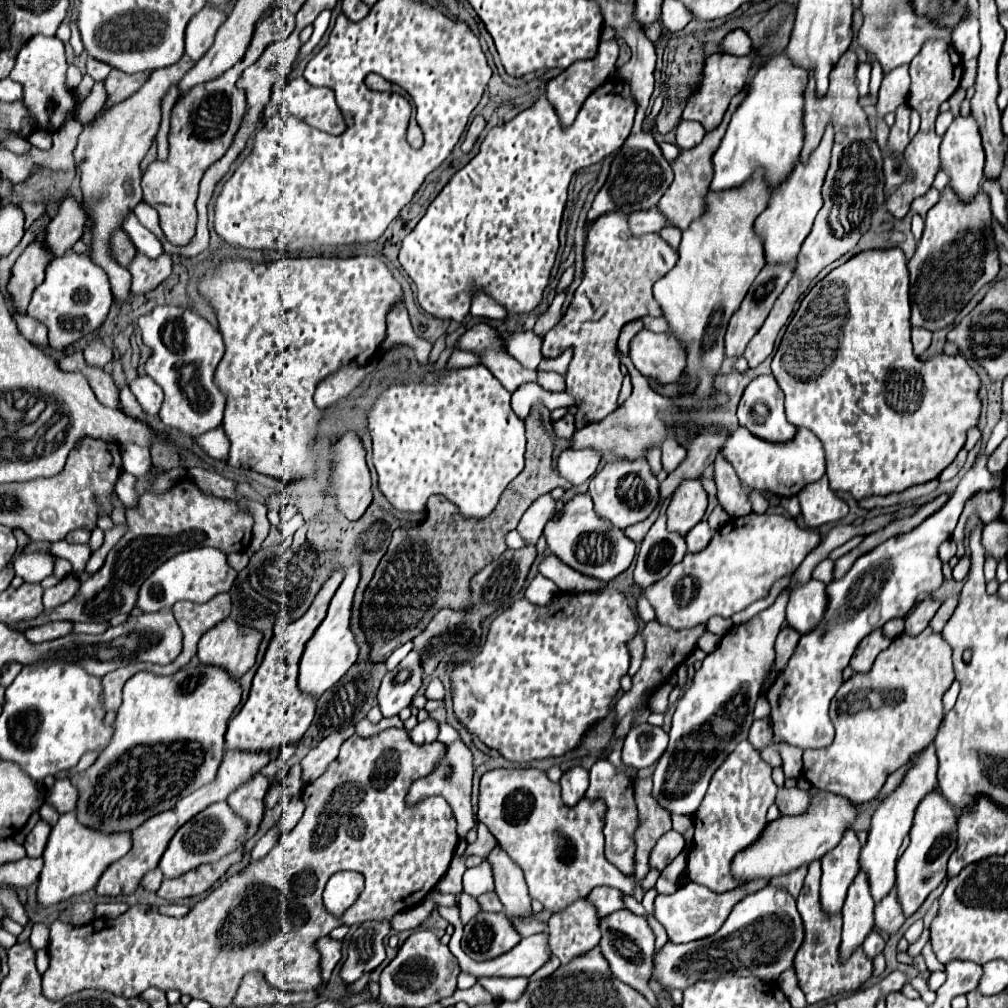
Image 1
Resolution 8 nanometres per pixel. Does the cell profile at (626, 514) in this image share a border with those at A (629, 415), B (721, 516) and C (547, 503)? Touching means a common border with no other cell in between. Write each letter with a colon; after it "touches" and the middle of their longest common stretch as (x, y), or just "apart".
A: touches (631, 460)
B: apart
C: apart

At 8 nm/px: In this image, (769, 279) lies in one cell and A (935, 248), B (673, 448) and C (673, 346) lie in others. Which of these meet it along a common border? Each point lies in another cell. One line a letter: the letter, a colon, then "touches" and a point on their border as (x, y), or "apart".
A: apart
B: apart
C: apart

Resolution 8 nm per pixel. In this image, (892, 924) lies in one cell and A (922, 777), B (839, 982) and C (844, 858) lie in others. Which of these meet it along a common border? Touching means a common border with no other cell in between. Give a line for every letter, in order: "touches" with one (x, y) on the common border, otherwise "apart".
A: touches (885, 895)
B: apart
C: apart

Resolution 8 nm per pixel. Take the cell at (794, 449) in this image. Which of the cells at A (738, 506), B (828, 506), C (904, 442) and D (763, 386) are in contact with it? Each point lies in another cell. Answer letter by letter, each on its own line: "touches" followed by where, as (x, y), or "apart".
A: touches (734, 471)
B: touches (808, 484)
C: touches (821, 444)
D: touches (765, 439)

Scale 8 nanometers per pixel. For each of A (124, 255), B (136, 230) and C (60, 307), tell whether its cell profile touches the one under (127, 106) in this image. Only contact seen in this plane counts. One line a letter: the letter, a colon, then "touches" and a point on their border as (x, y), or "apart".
A: touches (111, 253)
B: touches (124, 218)
C: touches (104, 273)

